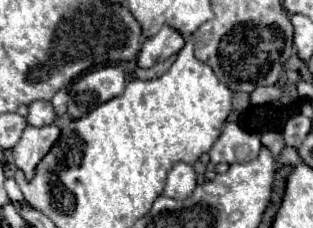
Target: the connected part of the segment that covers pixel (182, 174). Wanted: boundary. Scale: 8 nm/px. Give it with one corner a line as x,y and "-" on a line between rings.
176,162
166,178
166,186
164,186
164,196
174,198
174,200
186,200
188,196
192,196
196,188
196,172
190,164
186,162

